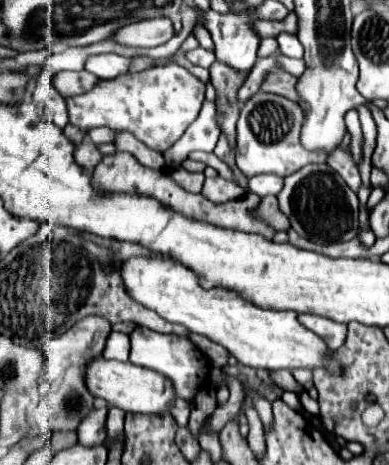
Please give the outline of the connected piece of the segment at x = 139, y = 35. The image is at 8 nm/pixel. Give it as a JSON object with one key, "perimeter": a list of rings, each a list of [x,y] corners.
{"perimeter":[[[158,17],[158,19],[144,19],[122,27],[114,35],[114,39],[134,47],[156,47],[156,45],[164,45],[174,35],[176,31],[172,27],[172,21],[166,17]]]}

